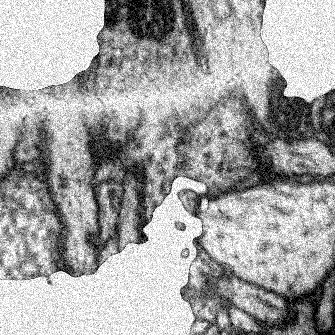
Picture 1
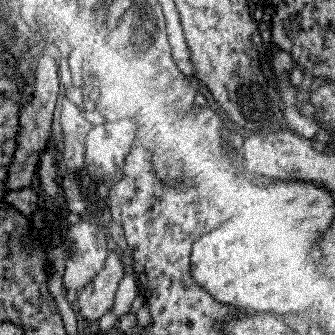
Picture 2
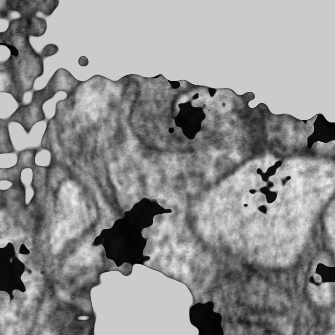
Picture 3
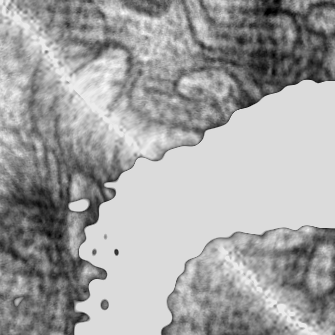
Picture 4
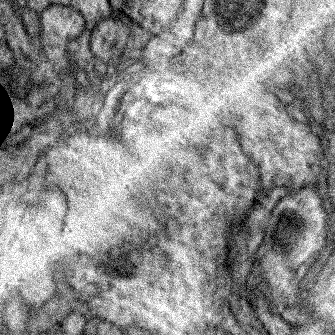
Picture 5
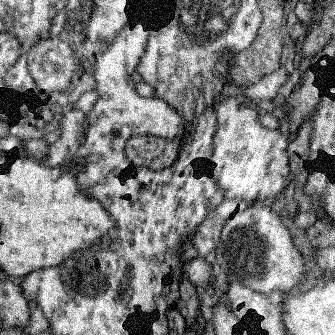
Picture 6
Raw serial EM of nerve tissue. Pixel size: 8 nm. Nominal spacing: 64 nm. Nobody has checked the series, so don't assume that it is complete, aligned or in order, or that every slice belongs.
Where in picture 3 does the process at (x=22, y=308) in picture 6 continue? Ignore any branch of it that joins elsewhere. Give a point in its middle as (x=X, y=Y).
(x=322, y=290)

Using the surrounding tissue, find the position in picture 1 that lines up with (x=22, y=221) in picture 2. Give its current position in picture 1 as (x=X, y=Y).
(x=40, y=185)

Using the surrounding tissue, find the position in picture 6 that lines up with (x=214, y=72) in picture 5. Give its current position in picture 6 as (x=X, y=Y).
(x=175, y=92)

